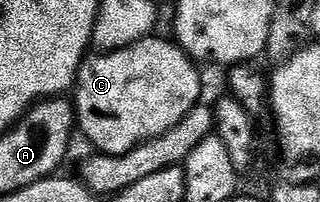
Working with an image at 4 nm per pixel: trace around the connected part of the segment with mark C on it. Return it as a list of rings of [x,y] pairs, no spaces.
[[[150,34],[126,48],[86,55],[75,85],[75,124],[80,135],[82,132],[97,147],[94,149],[98,153],[107,156],[127,154],[151,137],[167,134],[167,130],[174,128],[191,109],[198,107],[200,100],[197,99],[201,96],[198,65],[182,50],[180,44],[169,40],[160,40],[157,34]]]

